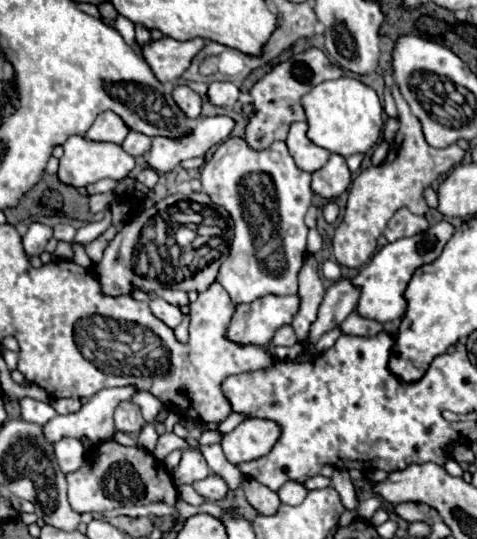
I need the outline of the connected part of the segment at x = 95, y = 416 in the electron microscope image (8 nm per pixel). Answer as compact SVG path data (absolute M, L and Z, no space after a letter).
M121 386L121 388L105 388L101 392L97 392L87 404L83 404L83 408L75 414L65 414L65 416L55 416L53 420L49 420L43 426L43 432L47 436L47 440L51 440L53 444L57 440L61 440L63 436L71 436L71 438L91 438L93 442L103 442L103 440L111 440L115 434L115 424L113 424L113 412L117 408L119 402L129 400L131 396L135 396L139 392L137 386Z

